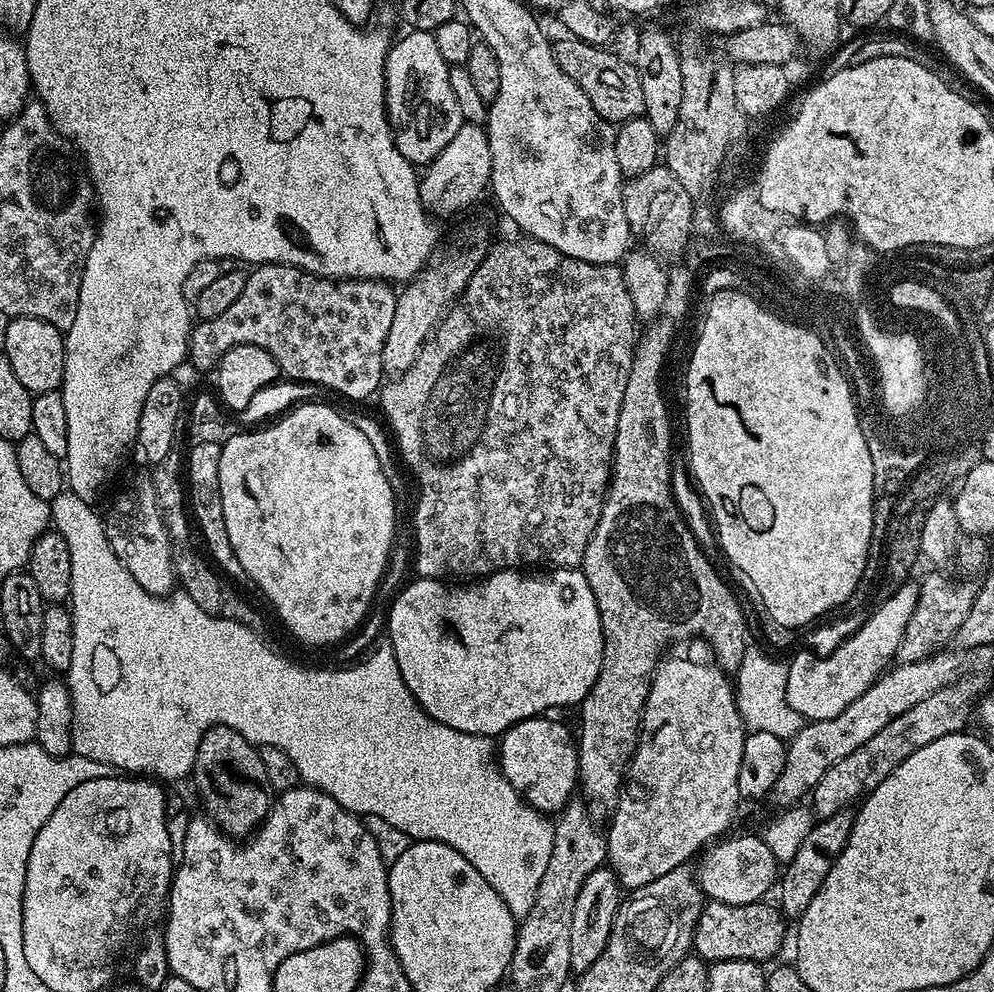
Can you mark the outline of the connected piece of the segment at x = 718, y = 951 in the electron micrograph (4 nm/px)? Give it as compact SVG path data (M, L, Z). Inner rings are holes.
M708 900L692 935L695 955L705 962L717 960L755 960L765 962L780 952L784 944L785 917L779 907L759 904L730 906L726 902Z

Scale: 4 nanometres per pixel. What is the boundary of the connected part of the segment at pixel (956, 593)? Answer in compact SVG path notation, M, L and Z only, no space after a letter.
M948 574L934 575L938 576L928 576L924 581L919 581L914 614L910 614L906 634L895 654L895 659L901 664L925 660L927 656L935 656L945 646L951 645L962 622L966 622L966 614L970 614L970 606L974 606L978 587L975 579L951 580L946 576Z

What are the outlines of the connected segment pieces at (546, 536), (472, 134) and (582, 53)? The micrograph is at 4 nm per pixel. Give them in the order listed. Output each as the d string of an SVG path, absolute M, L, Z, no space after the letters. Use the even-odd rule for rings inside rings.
M519 239L504 240L501 244L493 243L489 247L488 253L482 258L482 262L478 266L478 270L474 270L470 282L464 287L464 292L456 299L455 304L444 313L443 320L437 324L427 342L420 347L420 353L415 362L406 371L399 373L395 378L389 379L378 392L380 408L384 411L385 416L383 416L383 419L394 437L398 456L412 475L415 476L416 484L420 489L420 499L414 511L414 521L416 520L416 524L414 523L414 568L416 566L417 570L420 571L417 573L424 578L448 578L451 577L448 576L451 572L456 575L456 578L483 578L501 570L524 570L527 569L527 564L552 564L548 566L553 569L576 568L583 565L584 551L590 542L593 530L596 529L596 523L604 505L604 497L608 495L608 482L612 479L612 451L614 450L614 438L618 426L618 414L622 410L622 398L626 394L626 378L630 378L632 354L636 350L638 339L638 327L636 328L638 317L630 298L630 290L626 290L623 271L615 264L582 262L578 258L570 258L566 254L562 254L562 250L554 250L554 246L546 246L546 242L541 240Z
M464 123L446 142L446 150L438 154L420 176L420 197L424 207L433 217L448 216L462 208L468 208L480 195L487 193L492 179L492 159L488 145L488 133L481 125Z
M565 35L563 39L557 39L552 45L554 58L558 66L562 66L562 74L578 82L601 118L613 126L619 126L635 116L644 116L642 85L639 72L631 59L623 60L618 53L607 52L607 47L577 40L575 36Z

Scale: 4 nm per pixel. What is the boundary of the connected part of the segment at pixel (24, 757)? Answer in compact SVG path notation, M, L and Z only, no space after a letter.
M36 741L16 744L16 804L24 804L24 808L28 808L28 820L36 820L36 824L42 826L70 790L96 777L114 777L117 774L118 770L108 763L99 763L77 752L52 756L46 754Z

